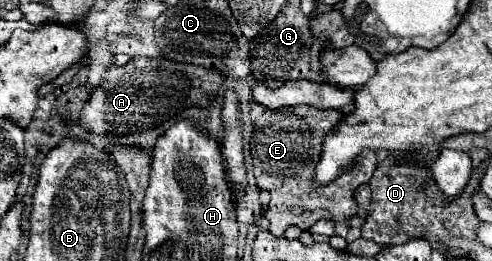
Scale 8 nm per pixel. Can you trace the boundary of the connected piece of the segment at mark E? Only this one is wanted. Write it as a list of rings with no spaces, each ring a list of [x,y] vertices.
[[[282,107],[282,111],[266,109],[254,119],[254,131],[250,139],[250,153],[254,161],[252,167],[258,187],[270,191],[272,195],[266,217],[270,221],[270,233],[274,237],[282,237],[290,225],[298,225],[306,231],[320,219],[330,219],[340,227],[336,235],[346,237],[350,229],[348,221],[360,213],[360,207],[354,201],[354,189],[370,181],[376,169],[376,155],[362,155],[362,163],[358,163],[354,171],[344,171],[330,187],[316,189],[310,187],[308,181],[310,175],[314,175],[314,167],[320,159],[322,139],[326,137],[326,131],[332,129],[340,119],[340,111],[322,111],[314,107]]]

